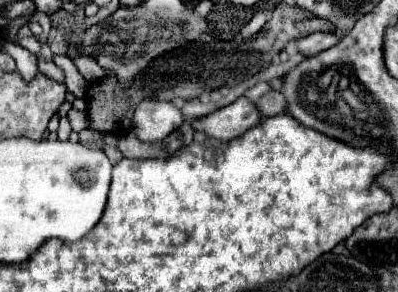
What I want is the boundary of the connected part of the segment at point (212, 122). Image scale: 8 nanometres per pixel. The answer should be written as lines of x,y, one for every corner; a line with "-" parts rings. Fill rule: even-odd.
240,97
234,103
212,111
208,117
204,115
200,119
194,119
192,127
196,131
206,133
208,137
230,141
244,135
256,123
260,123
258,109
254,107
252,101
248,101
246,97

